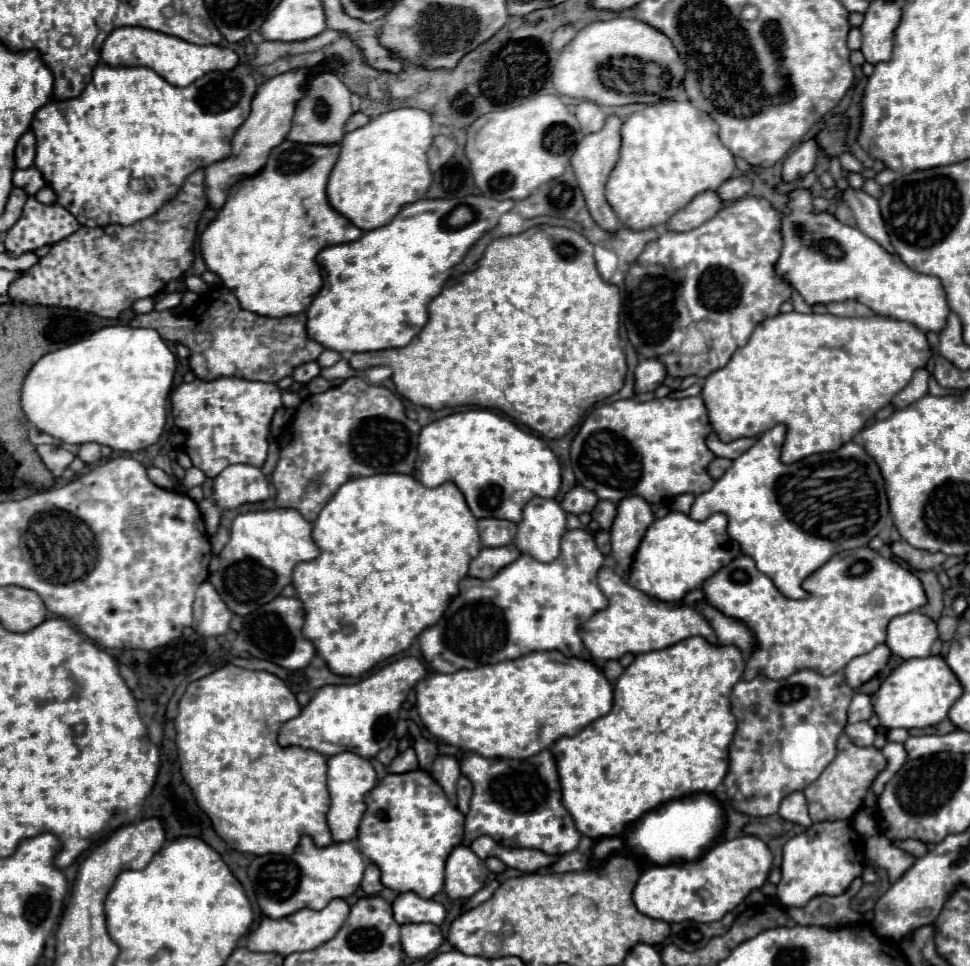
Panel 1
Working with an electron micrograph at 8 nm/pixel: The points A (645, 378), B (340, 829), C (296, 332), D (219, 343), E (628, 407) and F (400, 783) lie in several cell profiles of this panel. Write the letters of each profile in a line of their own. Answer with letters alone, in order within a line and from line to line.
A
B
C D
E
F

